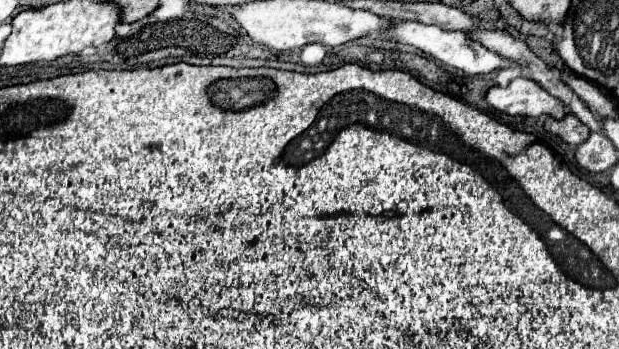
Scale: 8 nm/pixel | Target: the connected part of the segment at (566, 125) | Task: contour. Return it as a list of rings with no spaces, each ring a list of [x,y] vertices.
[[[566,114],[562,120],[548,116],[544,122],[544,128],[552,134],[558,134],[570,146],[580,146],[590,136],[590,128],[584,126],[582,122],[578,122],[578,118],[574,118],[574,114]]]

